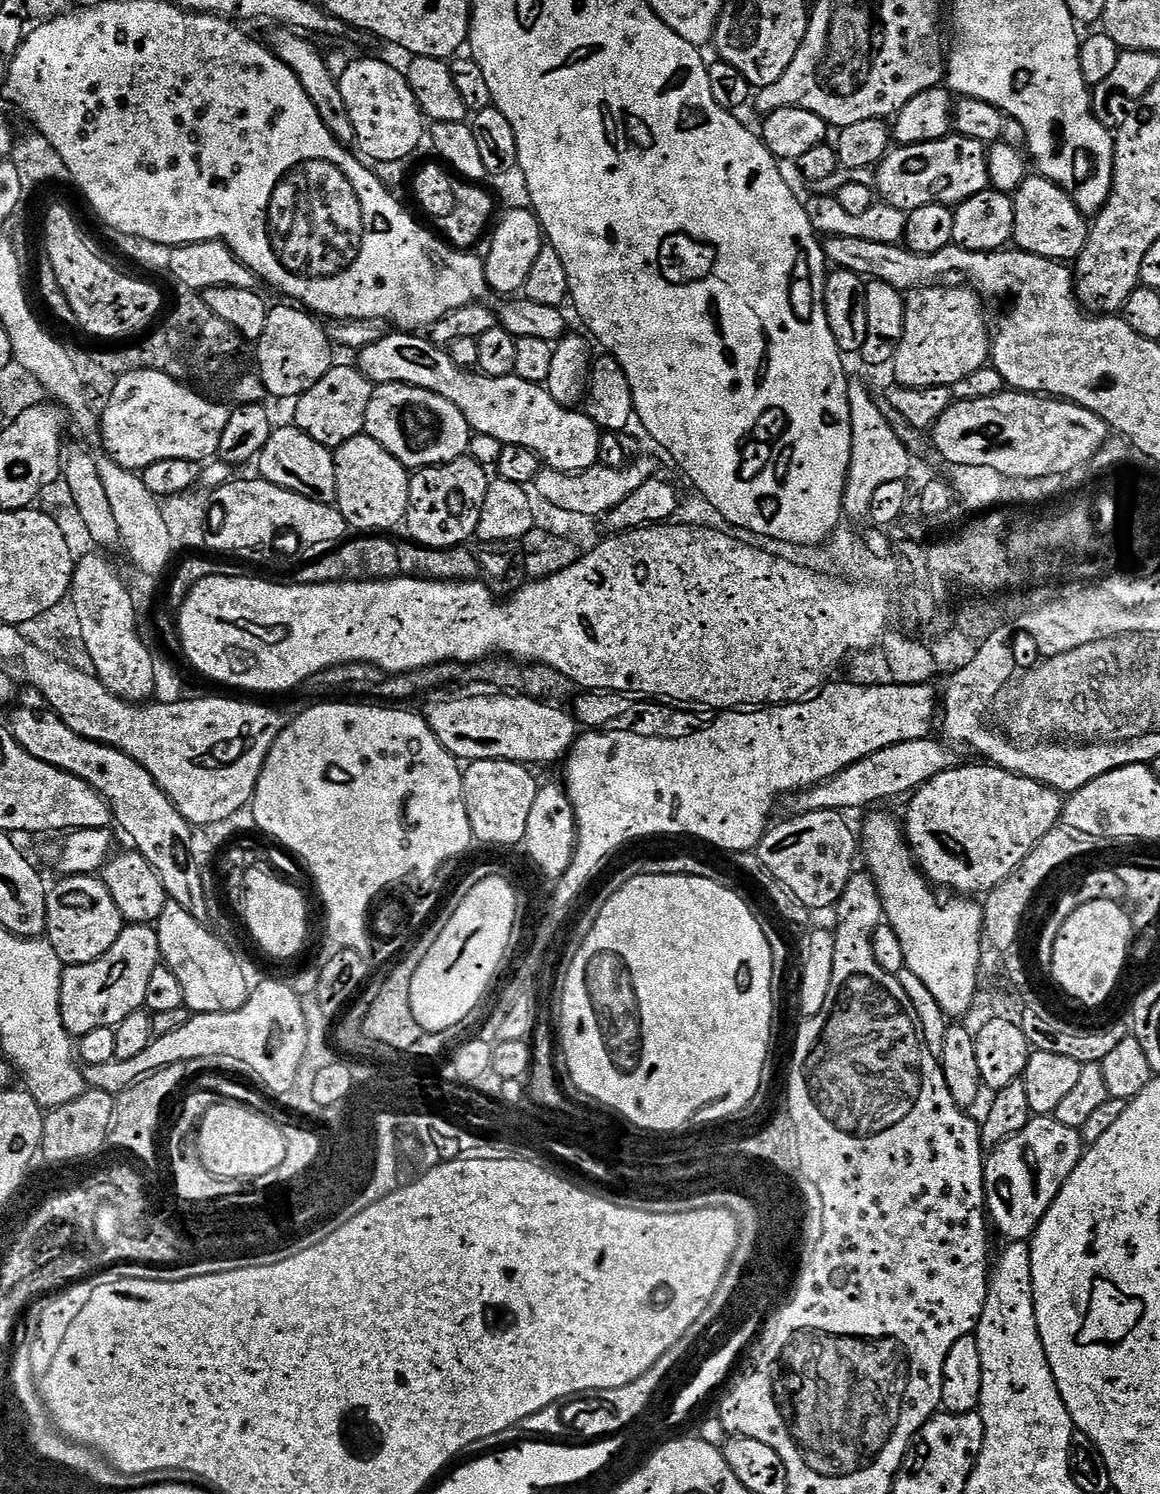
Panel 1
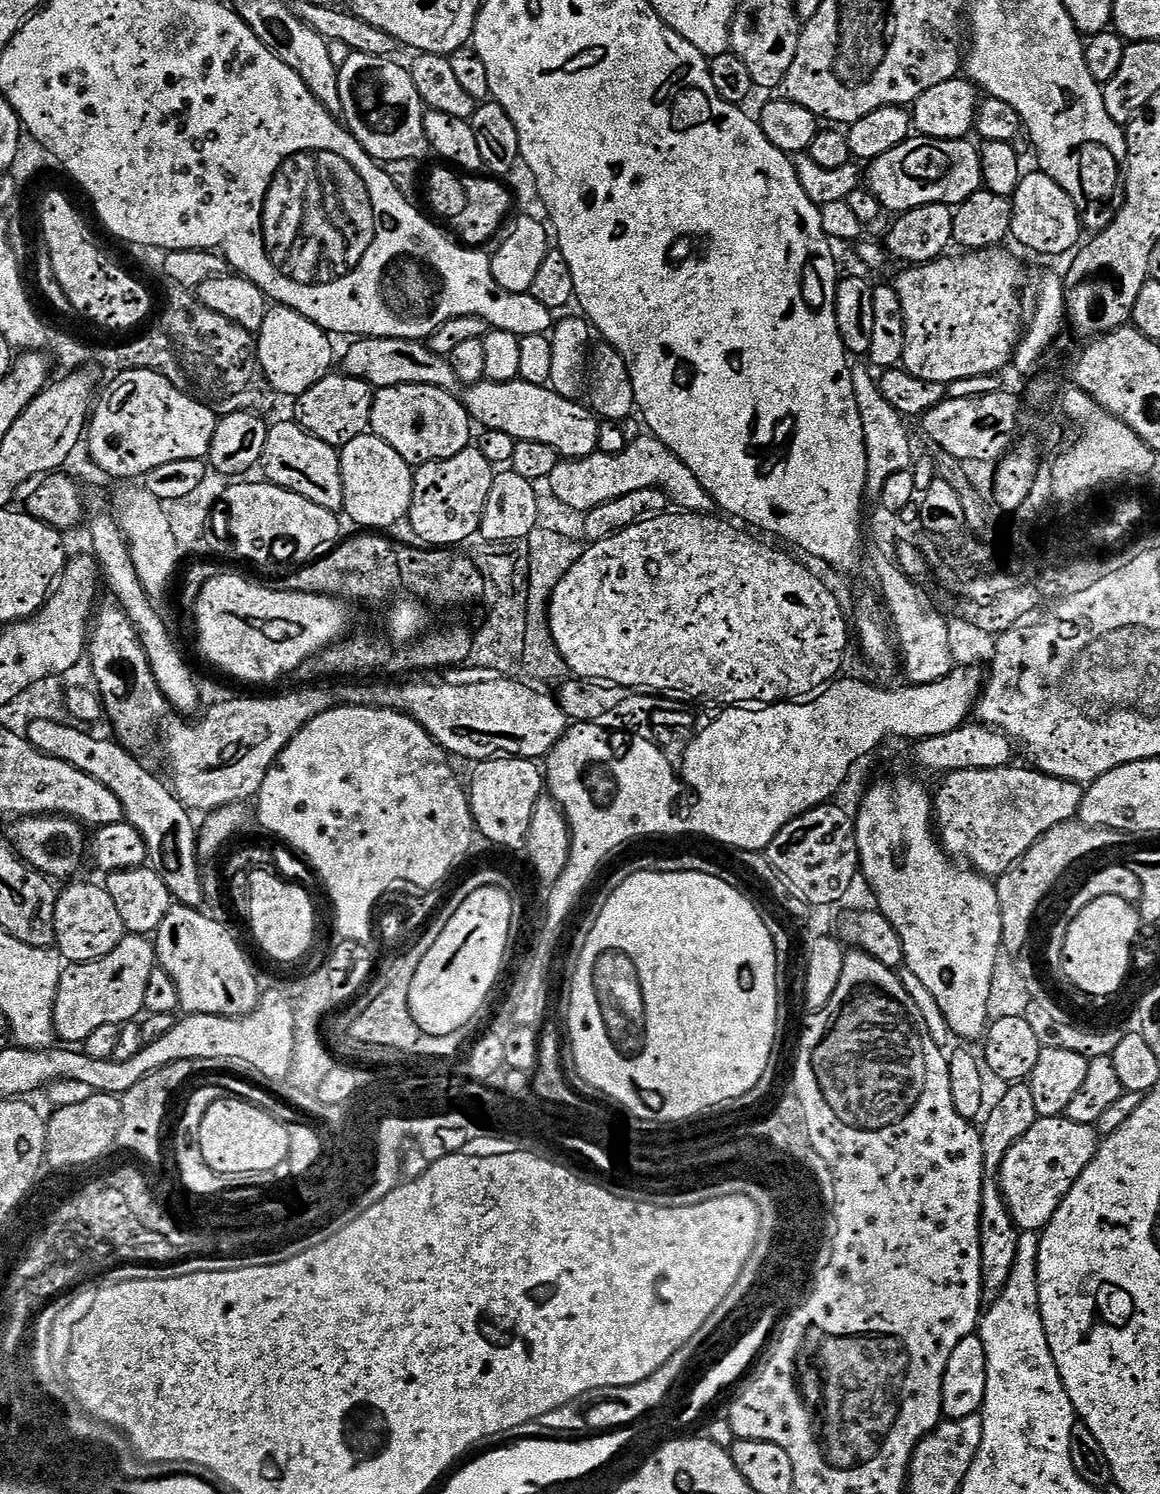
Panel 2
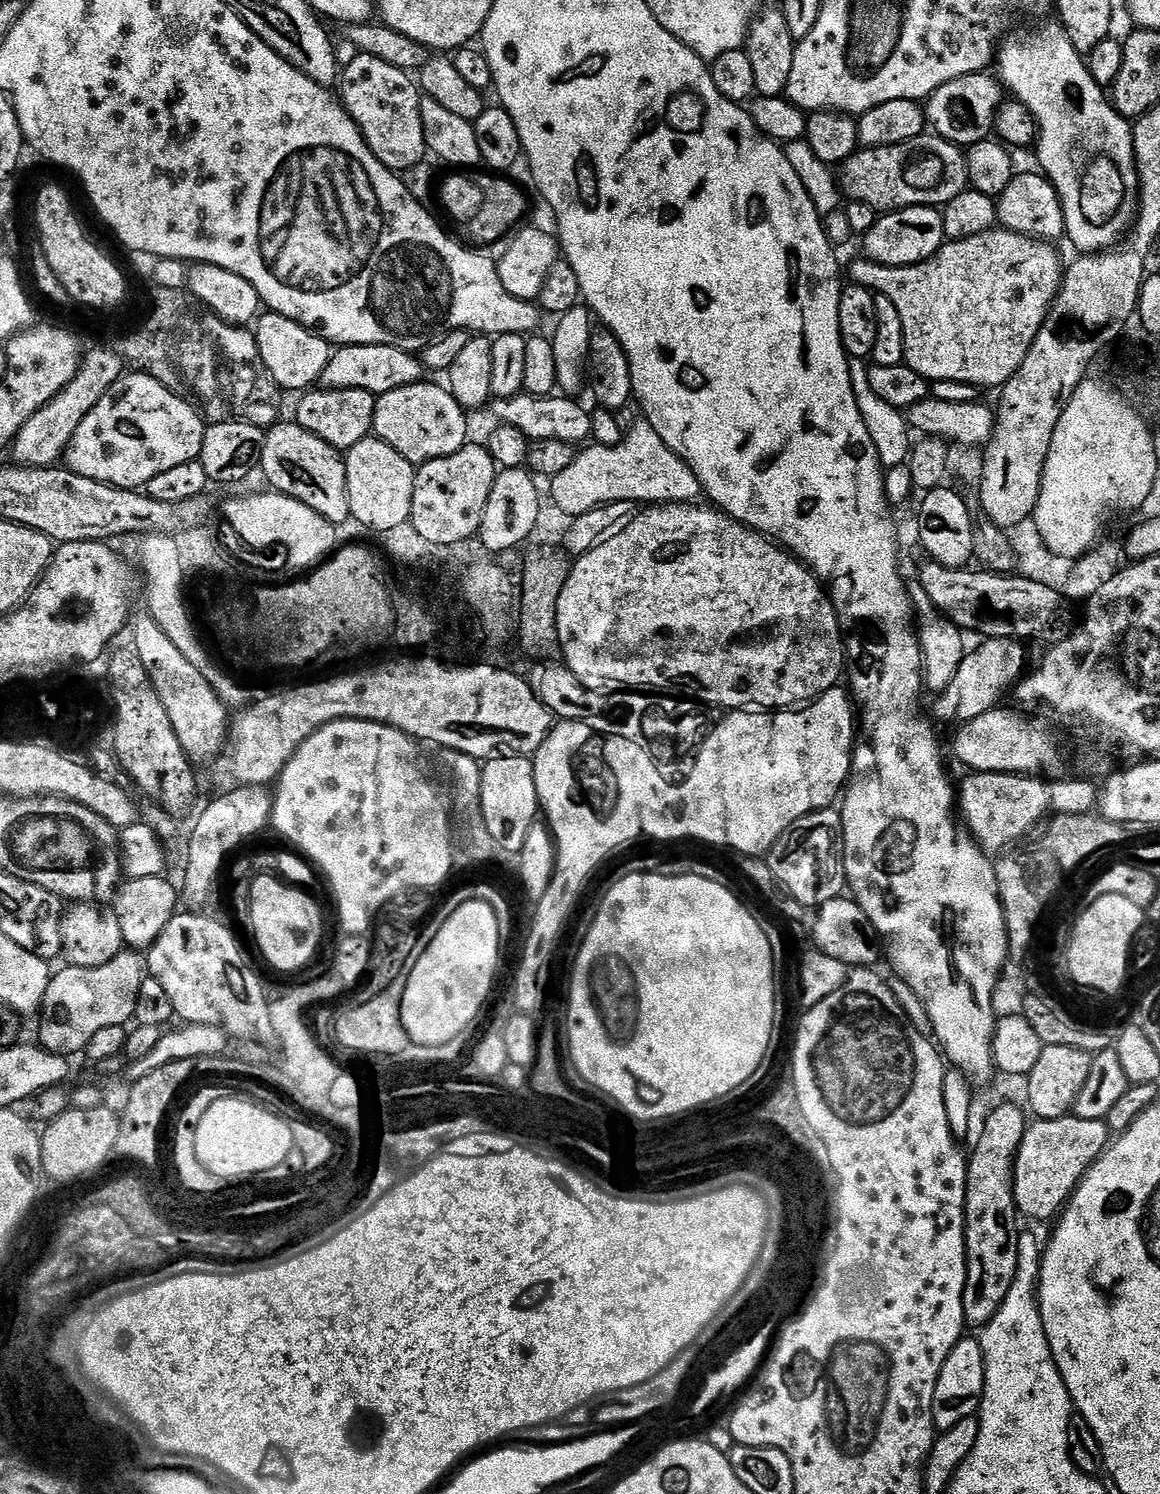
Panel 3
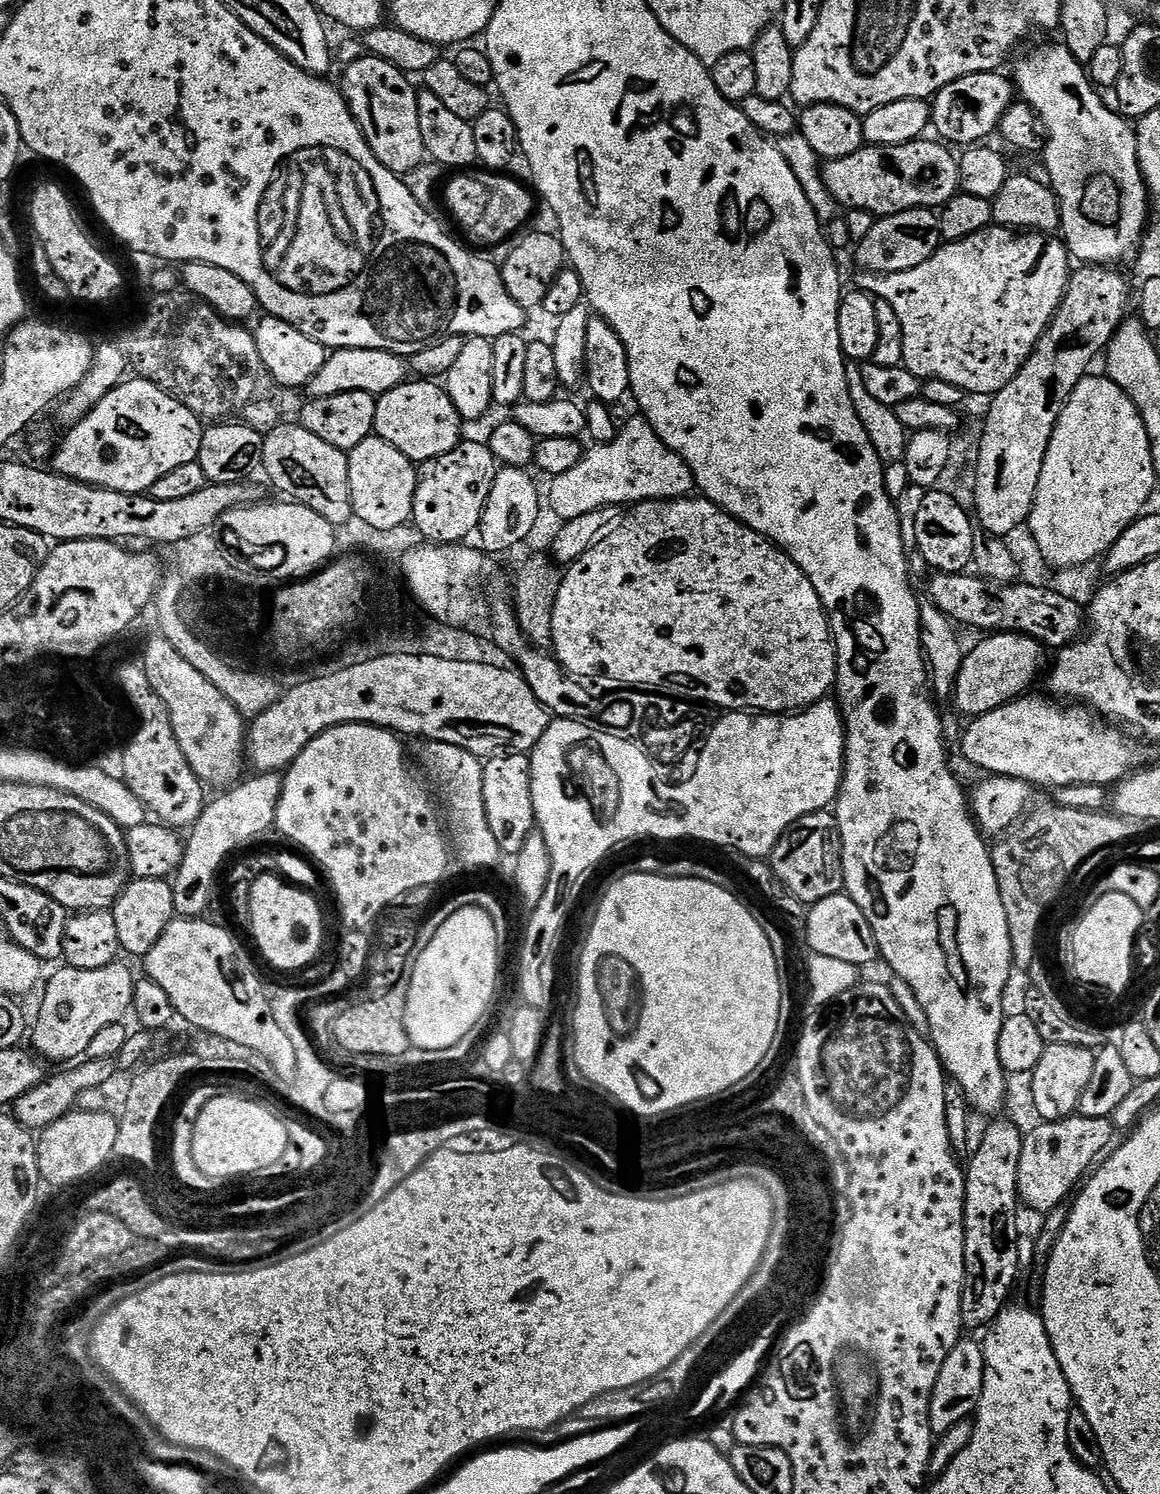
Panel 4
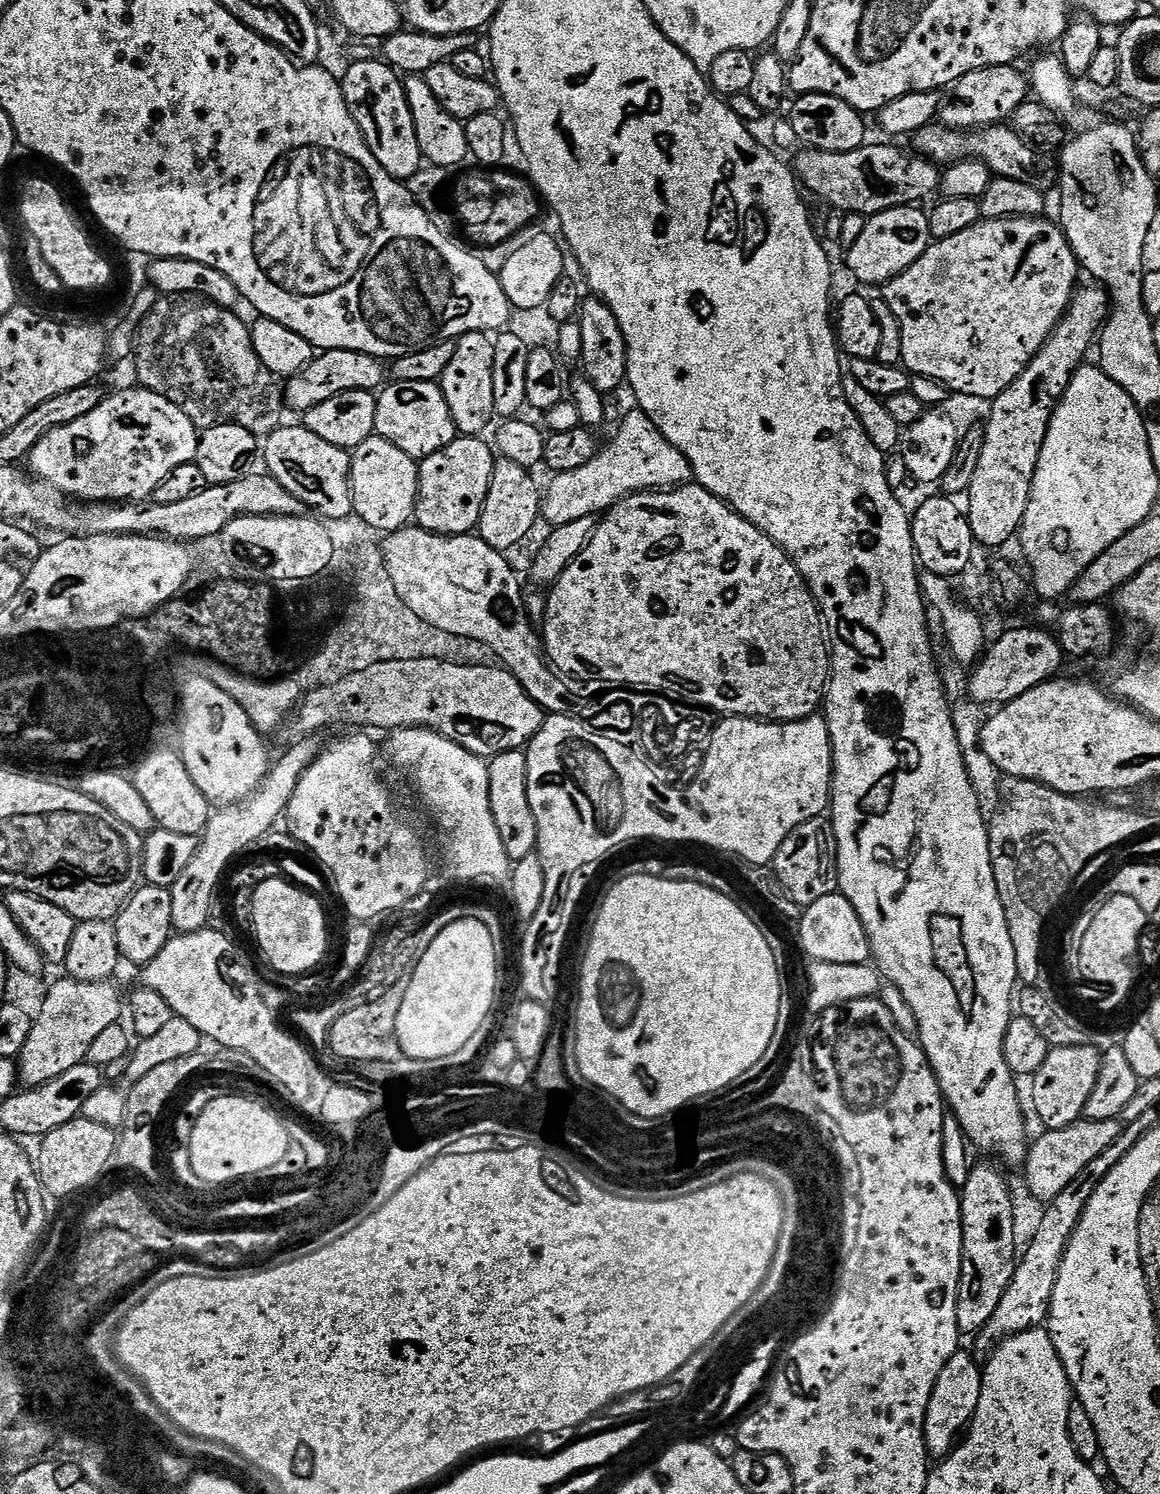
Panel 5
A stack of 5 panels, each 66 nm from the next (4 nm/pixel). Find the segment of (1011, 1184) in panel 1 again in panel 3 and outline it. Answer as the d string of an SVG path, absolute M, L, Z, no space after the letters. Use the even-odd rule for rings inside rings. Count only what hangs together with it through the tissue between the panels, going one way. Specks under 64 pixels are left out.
M1069 1114L1062 1118L1037 1119L1029 1123L1016 1155L1016 1169L1012 1175L1017 1213L1032 1220L1051 1221L1072 1199L1076 1187L1109 1143L1108 1125L1102 1120Z

